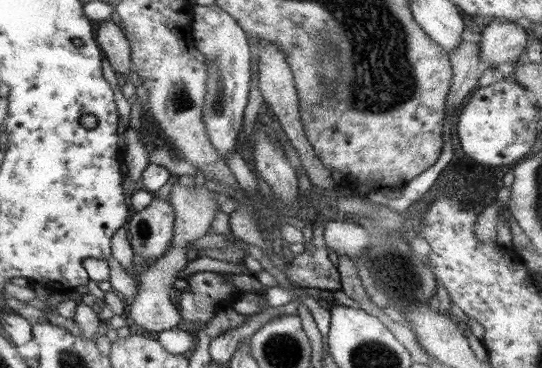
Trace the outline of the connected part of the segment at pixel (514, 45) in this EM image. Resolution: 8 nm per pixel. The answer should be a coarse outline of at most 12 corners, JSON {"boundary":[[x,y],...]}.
{"boundary":[[507,20],[481,31],[479,59],[486,68],[515,64],[526,32]]}

